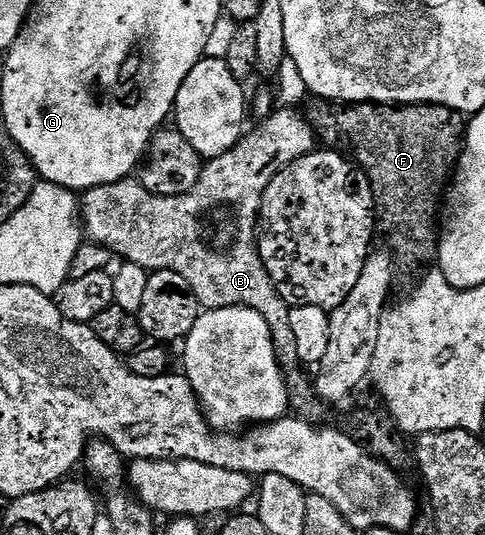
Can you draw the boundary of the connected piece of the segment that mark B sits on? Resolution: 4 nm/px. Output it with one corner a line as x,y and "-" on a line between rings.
293,106
278,107
257,124
258,128
250,127
242,135
241,141
231,146
231,150
227,150
227,154
219,154
214,160
205,160
199,174
199,182
195,182
195,186
187,194
156,196
141,185
140,179
130,178
84,189
79,200
79,215
84,235
92,243
102,244
109,249
114,257
143,266
150,272
171,270
175,274
183,274
191,290
195,290
195,298
199,298
202,309
250,308
263,314
271,330
277,360
285,370
292,411
305,418
314,418
313,416
320,414
322,405
315,395
314,381
310,377
308,380
300,372
302,362
299,350
295,346
295,333
291,331
290,305
286,304
275,290
257,249
257,221
267,186
275,178
275,174
291,166
291,162
314,151
319,144
319,137
313,125
309,123
308,115
304,111
297,111
301,110

